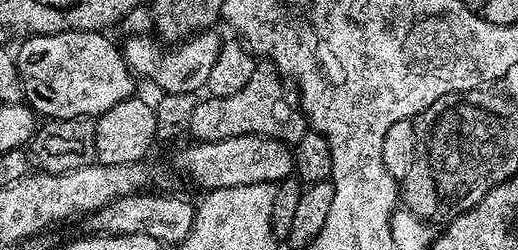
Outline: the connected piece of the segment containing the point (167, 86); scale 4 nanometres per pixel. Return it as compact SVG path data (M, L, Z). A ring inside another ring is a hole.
M218 30L198 31L174 45L163 46L154 34L135 35L132 39L122 40L121 50L125 61L140 80L155 79L163 93L189 93L195 95L206 88L209 72L221 53L225 39L218 35ZM143 78L143 79L142 79Z

